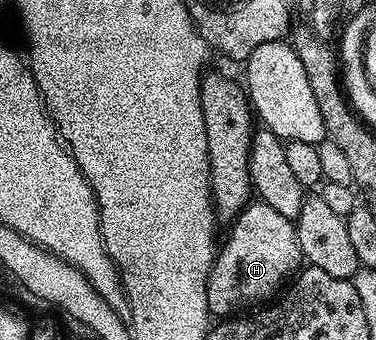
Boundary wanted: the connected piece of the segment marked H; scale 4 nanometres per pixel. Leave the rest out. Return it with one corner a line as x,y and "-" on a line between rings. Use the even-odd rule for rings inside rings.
258,200
248,202
230,226
231,231
228,232
224,242
222,239
215,263
207,273
207,303
212,315
219,320
250,311
266,303
268,301
266,298
283,281
286,283
300,269
304,261
294,221
286,218
281,212
269,208
269,204

